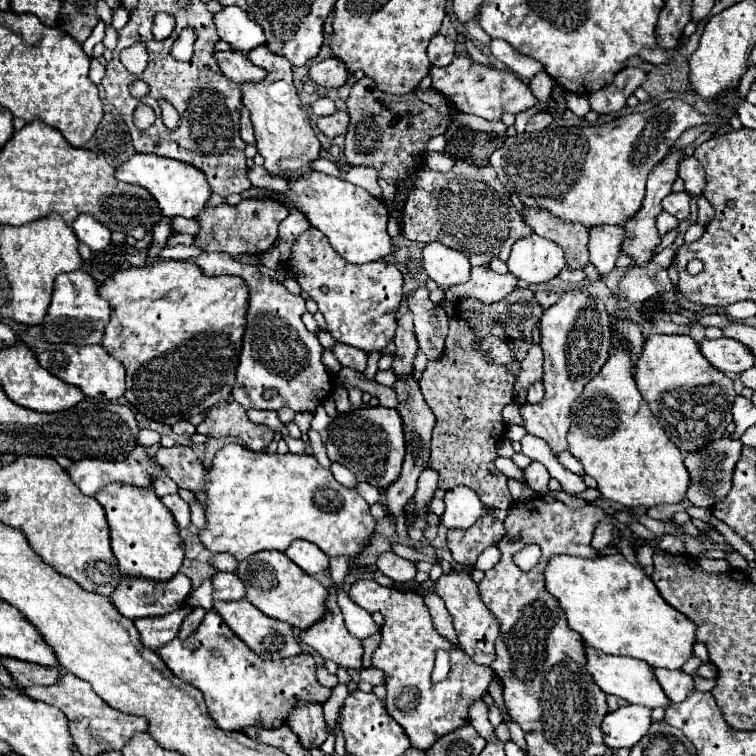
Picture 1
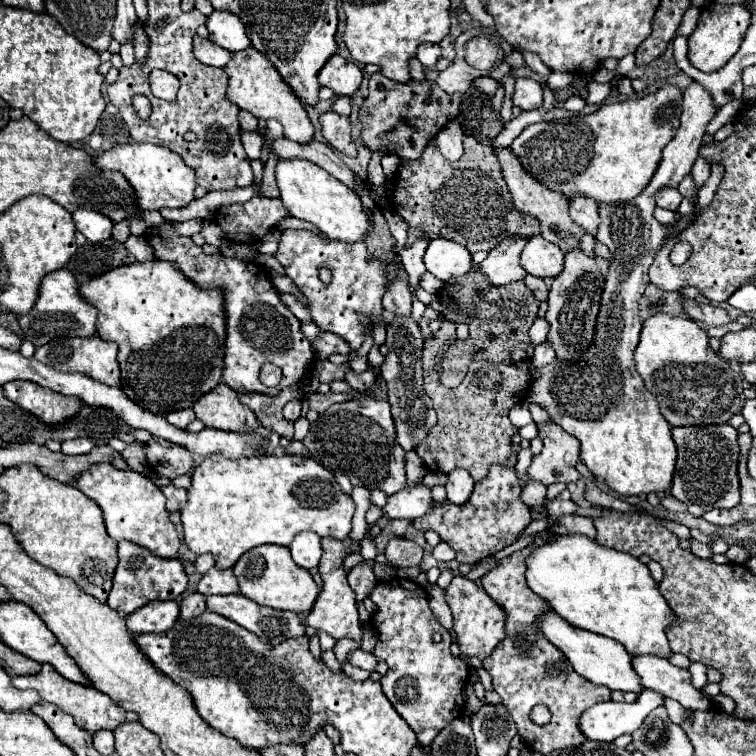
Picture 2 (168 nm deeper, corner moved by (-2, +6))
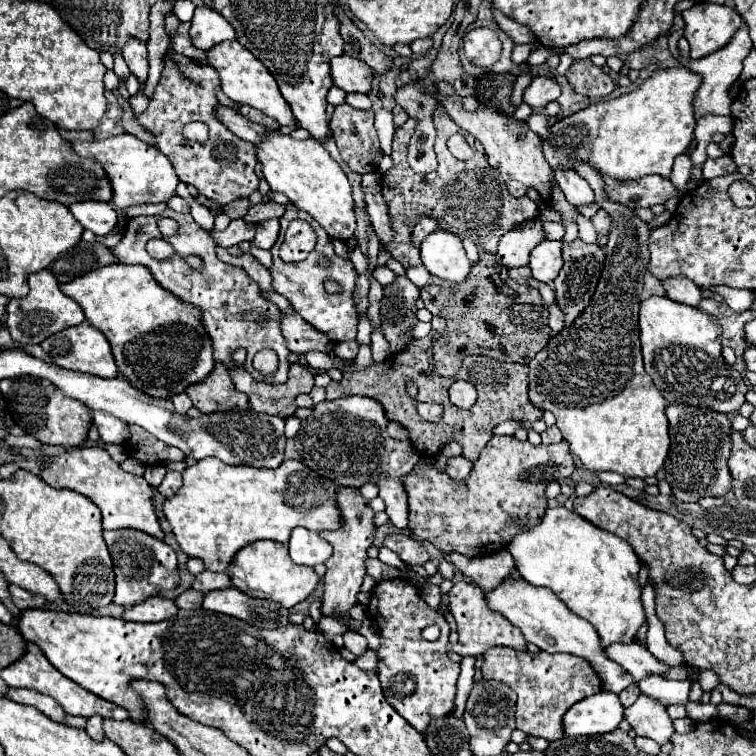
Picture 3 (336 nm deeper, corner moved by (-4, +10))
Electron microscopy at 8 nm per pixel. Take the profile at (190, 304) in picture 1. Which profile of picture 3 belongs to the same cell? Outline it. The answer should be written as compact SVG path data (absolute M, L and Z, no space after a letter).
M112 264L78 276L78 280L60 284L60 290L72 300L76 300L82 306L86 320L106 336L106 340L112 346L118 370L122 372L122 376L126 376L130 384L134 384L134 388L156 398L170 398L174 394L184 392L190 384L204 380L214 368L212 342L210 336L206 336L206 330L202 328L198 310L190 308L188 304L182 304L164 288L158 288L158 282L154 282L146 268Z

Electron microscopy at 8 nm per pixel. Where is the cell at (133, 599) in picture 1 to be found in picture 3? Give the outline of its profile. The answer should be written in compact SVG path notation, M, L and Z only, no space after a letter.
M104 530L104 542L108 546L114 570L116 570L116 596L114 602L122 606L138 604L162 590L178 586L178 562L176 552L162 540L140 530Z

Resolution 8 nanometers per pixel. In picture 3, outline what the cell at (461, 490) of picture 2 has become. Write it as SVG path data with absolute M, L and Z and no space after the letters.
M454 456L446 464L446 474L450 474L450 478L458 482L462 482L470 474L470 470L472 470L472 462L466 460L464 456Z

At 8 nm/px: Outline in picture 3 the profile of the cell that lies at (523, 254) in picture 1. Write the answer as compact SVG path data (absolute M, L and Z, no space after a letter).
M544 240L530 254L532 278L540 282L552 282L562 268L562 242Z

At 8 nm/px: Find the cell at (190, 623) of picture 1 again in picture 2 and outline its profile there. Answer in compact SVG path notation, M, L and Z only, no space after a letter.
M198 592L188 594L182 602L180 602L180 618L192 618L192 616L200 616L206 610L206 598Z

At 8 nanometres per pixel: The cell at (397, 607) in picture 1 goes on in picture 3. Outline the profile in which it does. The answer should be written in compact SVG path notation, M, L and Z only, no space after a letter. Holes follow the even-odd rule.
M404 578L378 582L368 604L368 614L380 628L380 646L376 654L384 696L410 726L424 732L430 720L448 716L454 708L460 664L450 662L446 654L450 626L442 614L420 598L420 590L410 586ZM430 624L440 626L440 638L434 642L422 638L422 630Z

